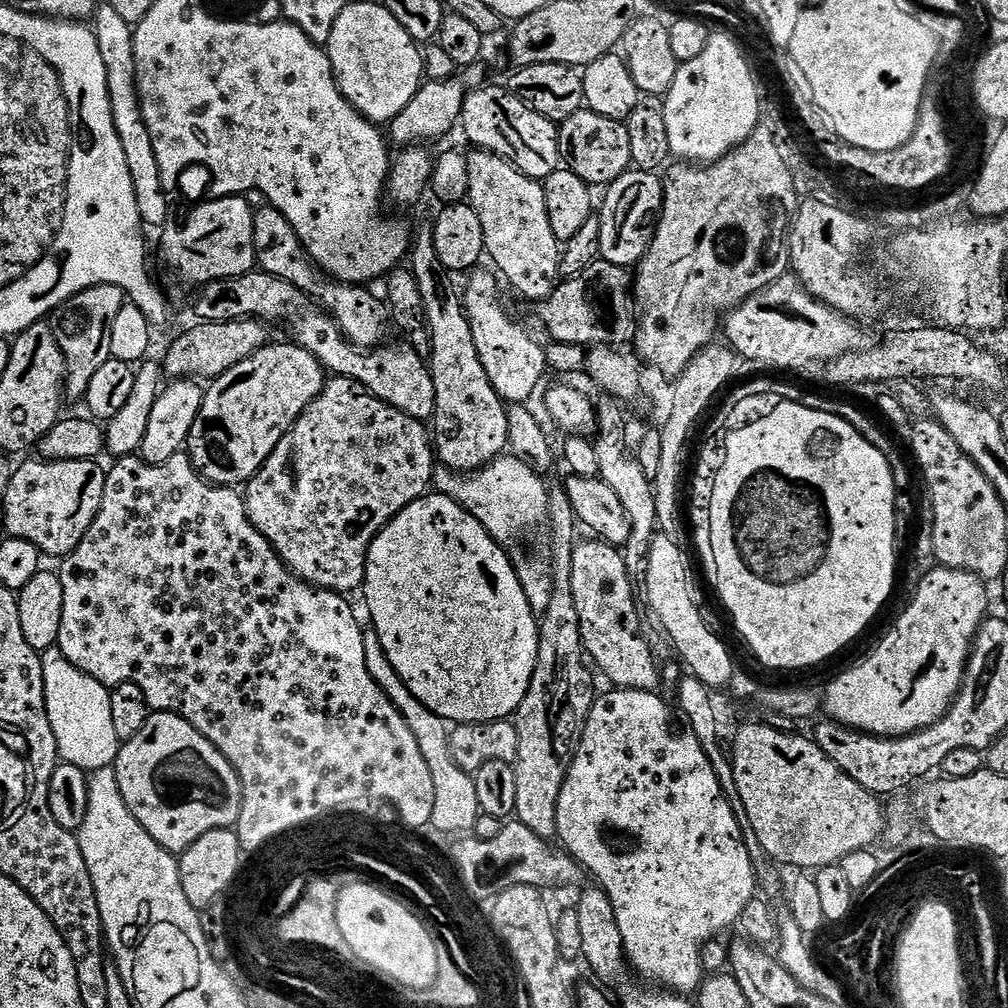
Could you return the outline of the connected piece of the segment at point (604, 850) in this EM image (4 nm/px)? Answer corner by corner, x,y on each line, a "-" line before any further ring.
620,688
605,694
597,695
592,703
590,718
584,727
580,745
576,747
576,757
566,774
566,782
562,786
562,794
558,794
558,822
556,836
562,845
563,851
573,856
581,868
593,876
595,883
603,888
614,906
614,914
618,922
618,930
622,934
624,954
631,971
641,976
641,981
661,989
677,994
699,993
702,981
705,979
704,963
700,951
705,944
715,941
719,932
727,928
735,929
740,923
740,916
750,906
750,902
757,899
758,885
754,865
750,860
749,851
742,840
741,827
734,816
730,802
719,785
718,775
707,760
698,738
691,730
676,733
672,729
672,712
668,704
655,691
640,691
634,688

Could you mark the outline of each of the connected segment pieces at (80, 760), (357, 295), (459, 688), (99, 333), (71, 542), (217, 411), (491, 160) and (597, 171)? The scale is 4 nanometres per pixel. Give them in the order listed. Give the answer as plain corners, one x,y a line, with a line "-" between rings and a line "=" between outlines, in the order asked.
59,647
43,653
42,670
46,710
54,730
59,759
89,774
113,767
122,741
118,734
114,734
114,721
110,715
111,691
102,682
78,670
78,666
74,666
61,654
=
271,206
258,208
254,213
254,252
257,267
272,277
282,278
283,281
290,281
296,289
302,290
307,296
322,307
329,315
333,316
340,331
348,342
361,350
371,350
379,347
386,339
388,328
390,329
390,310
387,303
373,296
371,289
361,285
343,284
331,278
322,277
316,266
308,259
301,240
294,233
294,228
290,226
289,220
285,218
281,209
=
425,494
420,499
410,502
410,506
402,509
385,528
372,539
368,548
366,574
362,585
364,600
368,603
368,612
372,615
371,631
378,634
382,642
382,650
386,658
390,658
390,666
398,670
398,678
406,682
410,694
422,702
422,706
457,724
485,724
491,720
507,720
518,709
522,698
530,690
530,678
534,678
534,666
538,662
538,642
540,641
540,625
537,613
532,611
530,602
526,598
526,590
522,590
520,575
516,572
513,557
508,557
503,547
496,543
496,539
478,522
478,518
471,516
458,502
448,496
439,494
=
99,284
74,294
53,310
50,317
52,333
68,367
62,393
65,401
83,401
90,378
94,378
94,373
112,359
110,330
114,326
114,318
118,318
118,310
122,310
125,302
126,294
119,284
=
35,458
17,467
2,502
2,526
14,540
33,544
45,557
63,558
86,538
86,530
98,518
108,477
105,465
96,460
45,460
=
276,342
269,343
267,348
258,350
250,358
238,362
238,366
226,370
226,374
217,376
215,380
207,385
204,393
204,401
202,402
202,410
198,410
198,418
190,430
190,438
186,445
186,451
188,457
192,460
192,465
196,468
196,471
199,472
208,483
217,486
247,485
248,481
251,480
252,475
270,458
274,446
278,446
278,442
282,442
282,438
293,428
293,426
295,426
298,422
298,418
306,410
306,406
310,406
310,402
314,402
314,398
318,398
318,394
324,388
326,373
323,366
318,362
318,358
314,358
314,354
310,354
305,348
300,347
300,345
295,342
287,343
288,344
276,344
=
477,149
466,156
469,172
468,202
481,219
485,253
526,299
541,303
552,295
560,275
560,241
554,238
546,214
543,185
522,174
508,160
=
581,110
570,114
570,118
559,121
558,127
558,150
563,167
578,174
578,178
582,178
590,186
612,184
632,168
630,134
625,121
602,118
602,114

